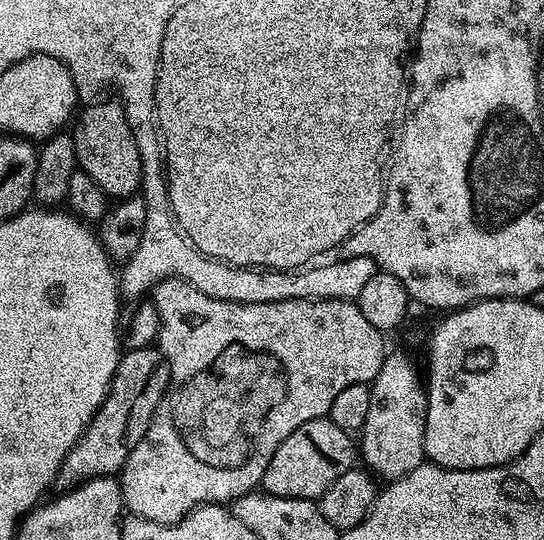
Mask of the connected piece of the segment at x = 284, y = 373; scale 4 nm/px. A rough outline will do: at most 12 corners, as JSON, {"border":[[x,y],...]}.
{"border":[[160,281],[168,388],[118,473],[177,524],[371,385],[351,300]]}

